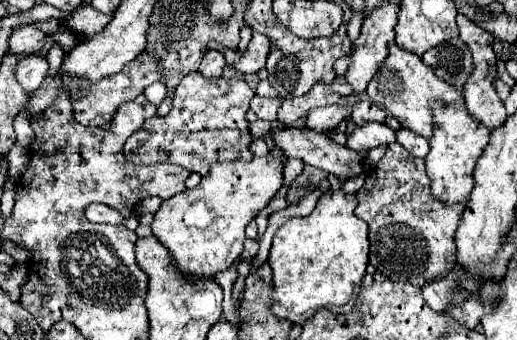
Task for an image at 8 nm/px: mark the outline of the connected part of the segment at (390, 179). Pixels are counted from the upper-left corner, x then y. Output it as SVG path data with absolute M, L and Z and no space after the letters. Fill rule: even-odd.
M394 142L356 192L356 216L368 224L370 264L384 276L410 282L418 288L448 274L454 266L454 232L464 212L464 204L440 204L440 200L430 194L428 184L424 160Z

